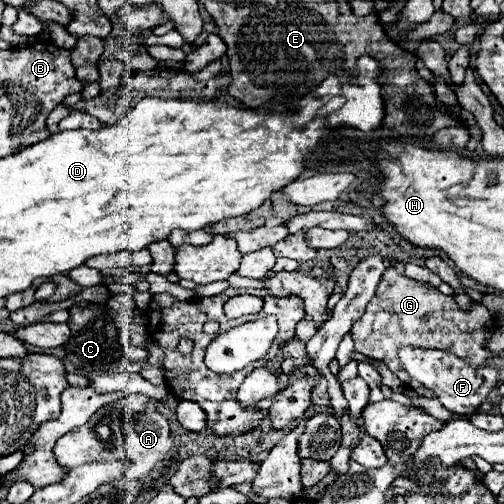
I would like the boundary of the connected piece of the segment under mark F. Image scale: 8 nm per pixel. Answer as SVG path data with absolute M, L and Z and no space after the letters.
M400 348L400 362L402 368L420 384L424 384L428 390L436 394L436 398L454 414L472 416L478 412L480 404L488 398L488 394L502 382L500 370L496 370L490 364L470 366L464 364L464 360L458 360L456 354L446 350L420 350L420 348Z

